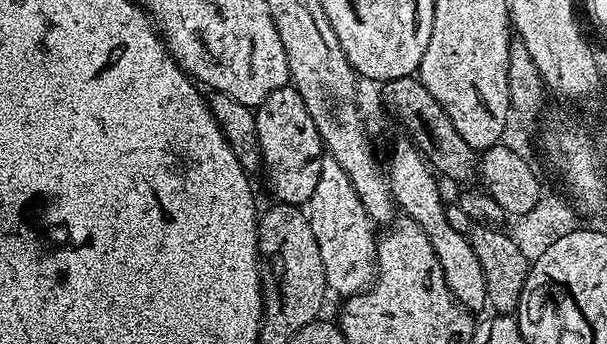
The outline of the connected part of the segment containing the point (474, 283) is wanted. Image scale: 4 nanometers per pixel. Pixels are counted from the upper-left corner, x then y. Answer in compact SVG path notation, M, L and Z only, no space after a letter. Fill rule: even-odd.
M399 138L392 144L392 157L386 160L388 184L392 187L392 198L397 209L400 208L407 219L424 231L426 238L434 246L434 254L438 254L438 262L442 266L442 274L446 278L446 286L450 286L452 296L462 307L469 310L485 307L488 304L486 294L486 278L482 274L482 262L478 262L478 254L474 254L474 246L468 236L458 234L454 226L446 218L446 199L440 193L441 181L437 173L424 155L416 148L416 143L407 138Z

